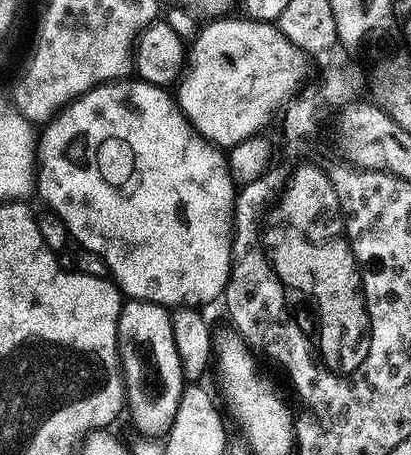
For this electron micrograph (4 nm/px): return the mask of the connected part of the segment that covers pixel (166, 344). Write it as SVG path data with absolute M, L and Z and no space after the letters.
M133 298L124 301L119 310L119 346L124 362L124 381L127 387L126 405L135 426L147 436L168 433L177 414L185 385L177 344L173 344L172 311L160 304Z

